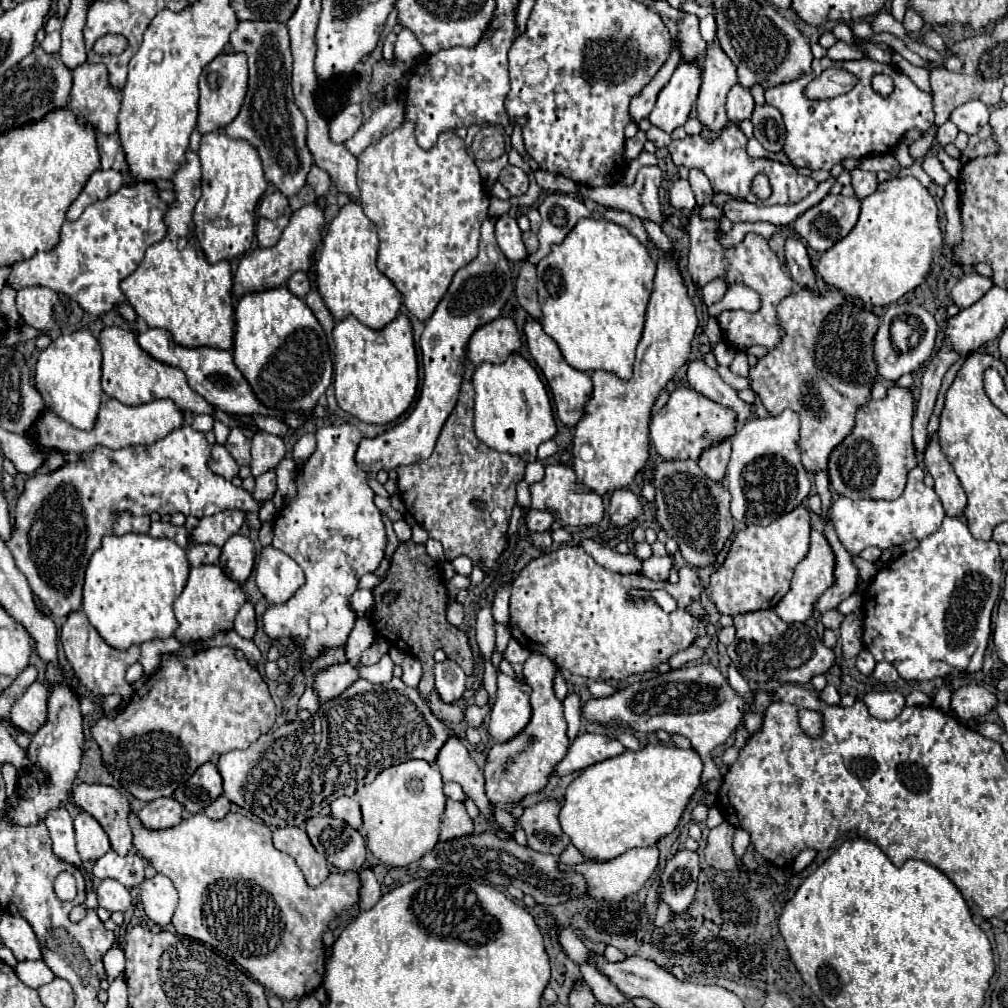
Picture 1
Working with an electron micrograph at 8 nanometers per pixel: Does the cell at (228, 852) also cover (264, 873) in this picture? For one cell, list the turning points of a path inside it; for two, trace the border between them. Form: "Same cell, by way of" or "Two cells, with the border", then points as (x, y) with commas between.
Same cell, by way of (247, 861)

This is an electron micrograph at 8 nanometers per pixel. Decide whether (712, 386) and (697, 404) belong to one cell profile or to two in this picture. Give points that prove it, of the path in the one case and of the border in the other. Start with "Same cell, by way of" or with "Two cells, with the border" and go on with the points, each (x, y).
Two cells, with the border (686, 384), (689, 388), (695, 389), (704, 397), (710, 399), (710, 401), (731, 409), (736, 414), (738, 426)

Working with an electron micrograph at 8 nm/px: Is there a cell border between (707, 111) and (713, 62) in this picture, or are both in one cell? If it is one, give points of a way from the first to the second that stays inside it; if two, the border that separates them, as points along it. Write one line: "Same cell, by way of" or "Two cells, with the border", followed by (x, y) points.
Same cell, by way of (710, 70)

